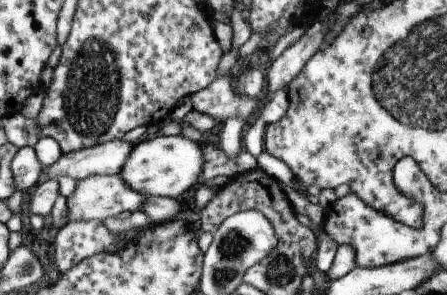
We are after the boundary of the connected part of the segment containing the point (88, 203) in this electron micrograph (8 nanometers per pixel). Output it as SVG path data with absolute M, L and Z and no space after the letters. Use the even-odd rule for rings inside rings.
M120 174L88 176L82 182L78 182L74 194L70 194L70 198L66 198L67 222L76 222L77 220L102 221L106 218L119 217L120 214L126 216L135 210L141 210L146 198L145 194L138 194L138 191L126 186L126 182L122 180Z

